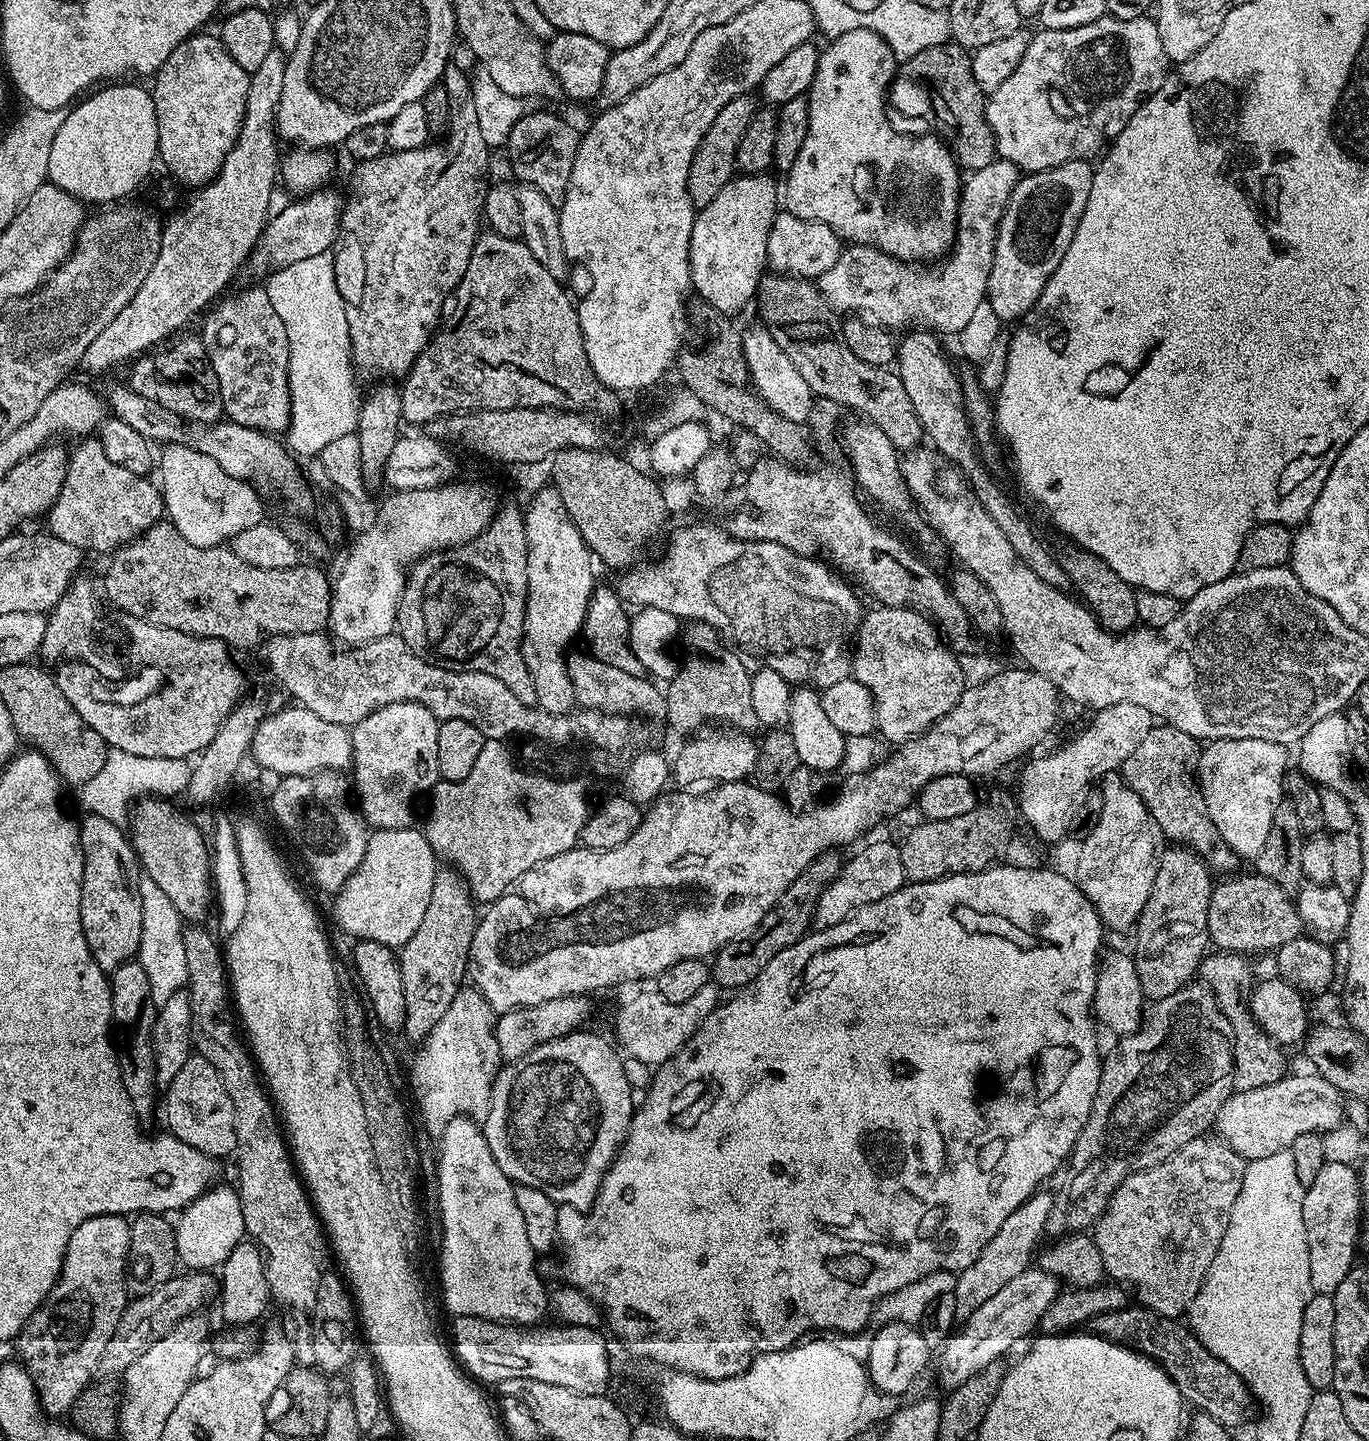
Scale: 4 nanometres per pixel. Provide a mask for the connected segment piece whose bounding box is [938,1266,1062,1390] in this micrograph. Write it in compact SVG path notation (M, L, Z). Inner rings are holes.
M1030 1266L1025 1272L1018 1274L1018 1278L1006 1282L1006 1286L1002 1286L1002 1290L994 1294L994 1298L982 1302L982 1306L978 1306L978 1310L974 1310L974 1314L963 1321L964 1329L962 1324L959 1331L949 1336L943 1348L939 1349L940 1380L945 1384L945 1389L959 1387L974 1378L974 1374L986 1370L986 1366L995 1360L1004 1360L1007 1352L1019 1340L1027 1341L1033 1335L1031 1332L1035 1333L1039 1329L1042 1314L1050 1310L1061 1291L1062 1284L1057 1277L1044 1271L1043 1267Z

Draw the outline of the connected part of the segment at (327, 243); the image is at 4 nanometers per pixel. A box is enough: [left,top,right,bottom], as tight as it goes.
[250,190,342,273]

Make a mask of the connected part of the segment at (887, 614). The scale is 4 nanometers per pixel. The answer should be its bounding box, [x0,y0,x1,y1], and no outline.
[852,607,966,746]

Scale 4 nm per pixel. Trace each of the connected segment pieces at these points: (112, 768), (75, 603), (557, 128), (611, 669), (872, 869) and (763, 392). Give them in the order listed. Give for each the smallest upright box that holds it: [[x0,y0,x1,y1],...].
[[79,751,189,825],[39,576,127,683],[506,111,581,205],[567,654,666,721],[814,840,905,930],[743,326,814,424]]

